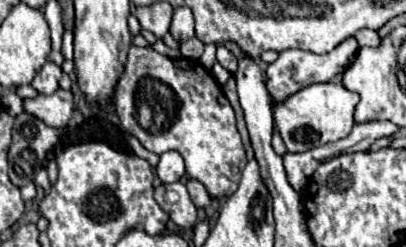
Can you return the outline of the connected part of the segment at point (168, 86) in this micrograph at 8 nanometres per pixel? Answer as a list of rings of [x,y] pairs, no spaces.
[[[130,46],[126,66],[116,82],[112,100],[124,130],[134,134],[146,150],[152,150],[156,154],[168,150],[180,152],[186,162],[188,176],[202,182],[212,198],[230,196],[238,188],[238,174],[242,174],[242,166],[246,166],[246,152],[236,130],[234,110],[228,98],[224,96],[218,80],[200,62],[188,58],[172,60],[168,56],[158,54],[152,46],[146,48]]]

